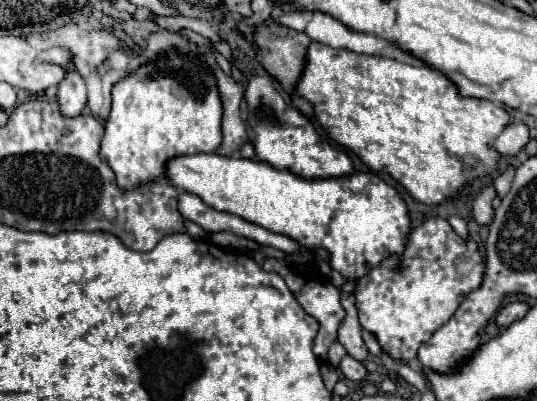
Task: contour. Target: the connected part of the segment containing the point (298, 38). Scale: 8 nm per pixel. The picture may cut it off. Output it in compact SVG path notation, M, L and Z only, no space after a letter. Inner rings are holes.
M270 25L270 27L258 27L256 31L256 61L280 83L280 87L290 95L292 99L292 105L304 113L306 117L314 119L314 107L312 103L308 103L304 97L296 95L296 85L304 73L304 67L306 67L306 51L308 51L308 45L310 45L310 37L302 31L294 31L294 29L288 29L288 27L282 27L282 25Z

